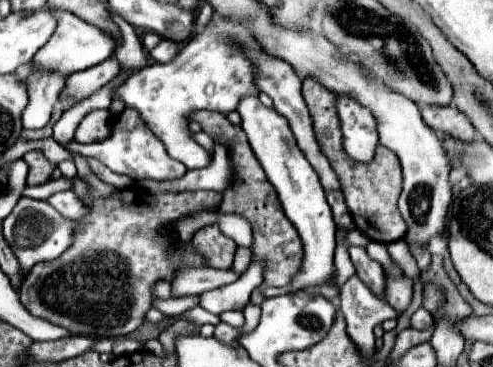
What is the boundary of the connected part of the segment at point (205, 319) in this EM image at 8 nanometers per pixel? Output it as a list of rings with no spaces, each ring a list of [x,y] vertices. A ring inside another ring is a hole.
[[[197,306],[197,308],[193,308],[193,310],[189,310],[189,312],[185,312],[185,314],[181,314],[181,316],[177,316],[177,318],[191,318],[193,322],[197,322],[199,326],[203,326],[203,324],[213,324],[213,326],[217,326],[219,322],[221,322],[221,318],[219,316],[215,316],[215,314],[211,314],[211,312],[207,312],[207,310],[203,310],[201,306]]]

